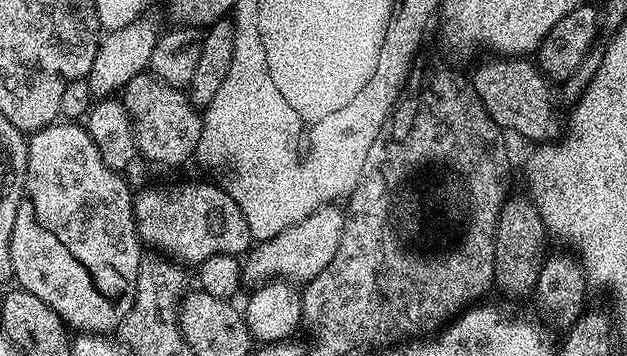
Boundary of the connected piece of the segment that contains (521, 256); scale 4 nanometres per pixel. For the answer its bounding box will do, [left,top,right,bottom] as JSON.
[495,194,549,295]

